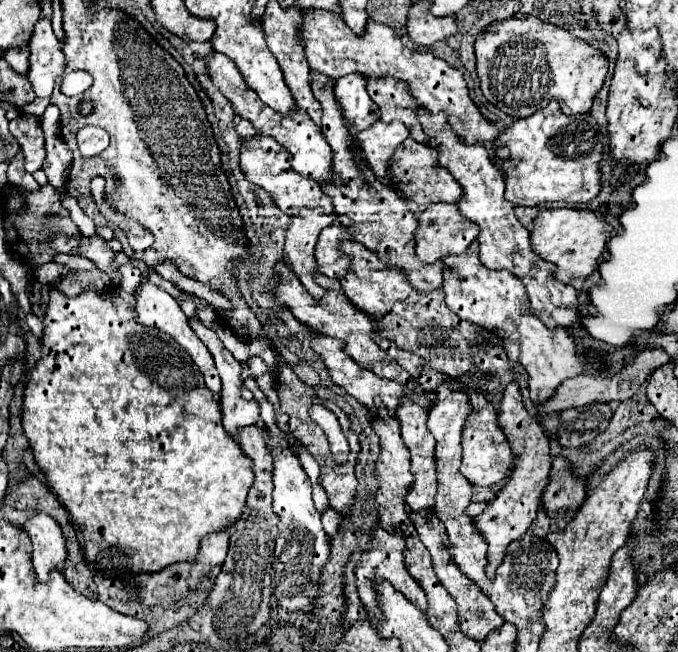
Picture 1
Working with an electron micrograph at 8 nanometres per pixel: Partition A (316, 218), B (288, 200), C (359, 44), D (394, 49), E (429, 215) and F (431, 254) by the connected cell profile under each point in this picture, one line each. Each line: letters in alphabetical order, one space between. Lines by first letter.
A
B
C D
E F

